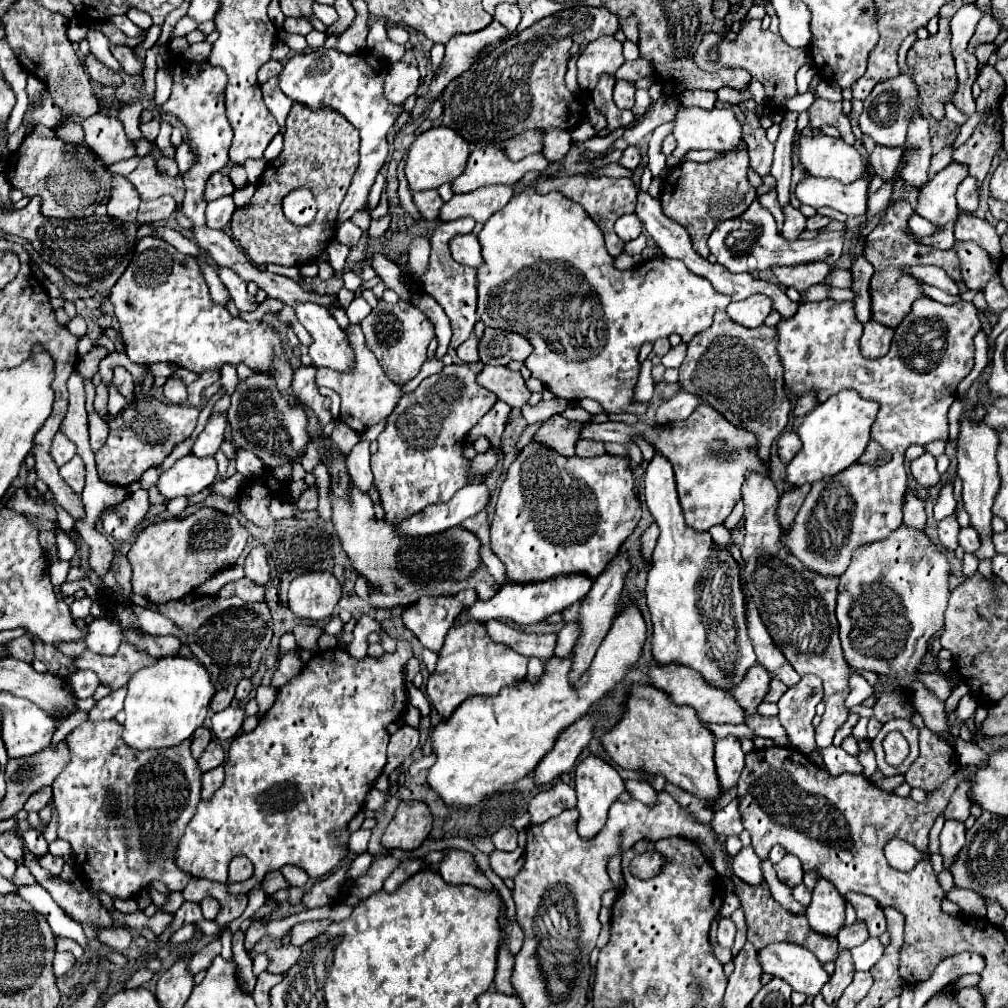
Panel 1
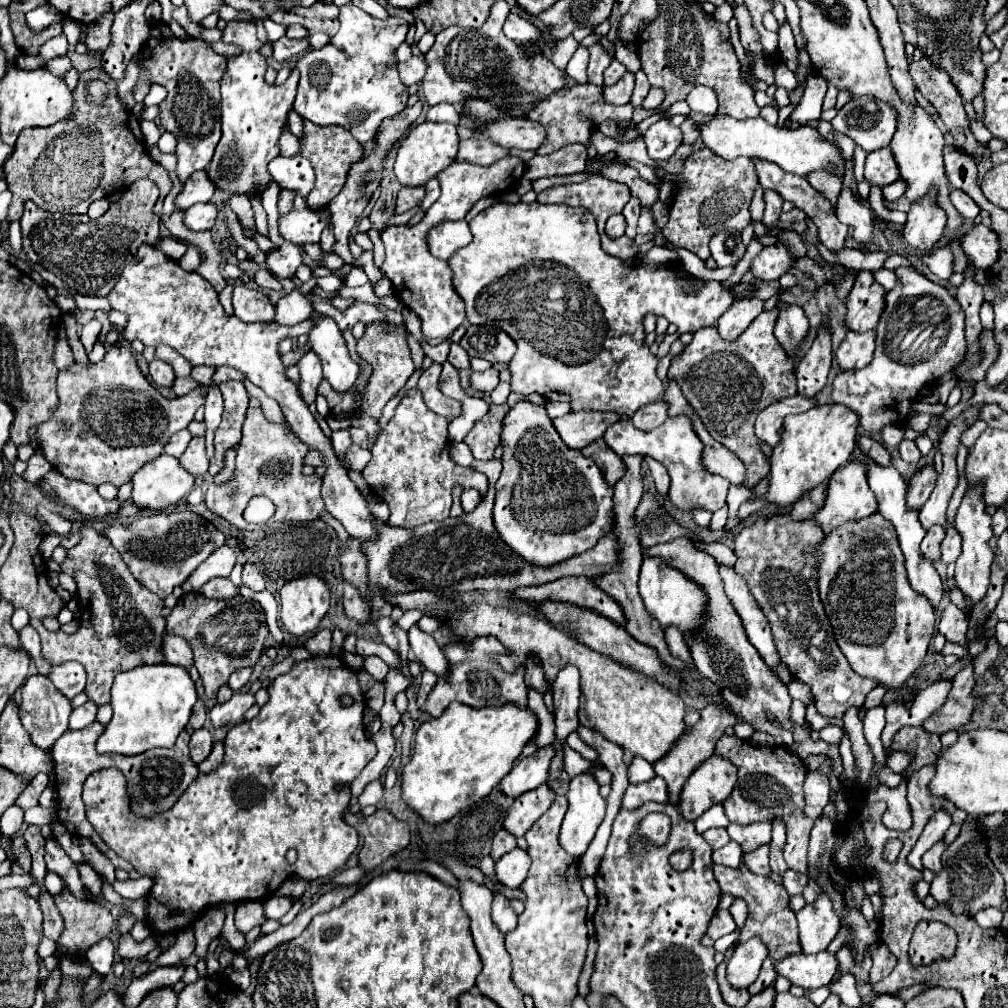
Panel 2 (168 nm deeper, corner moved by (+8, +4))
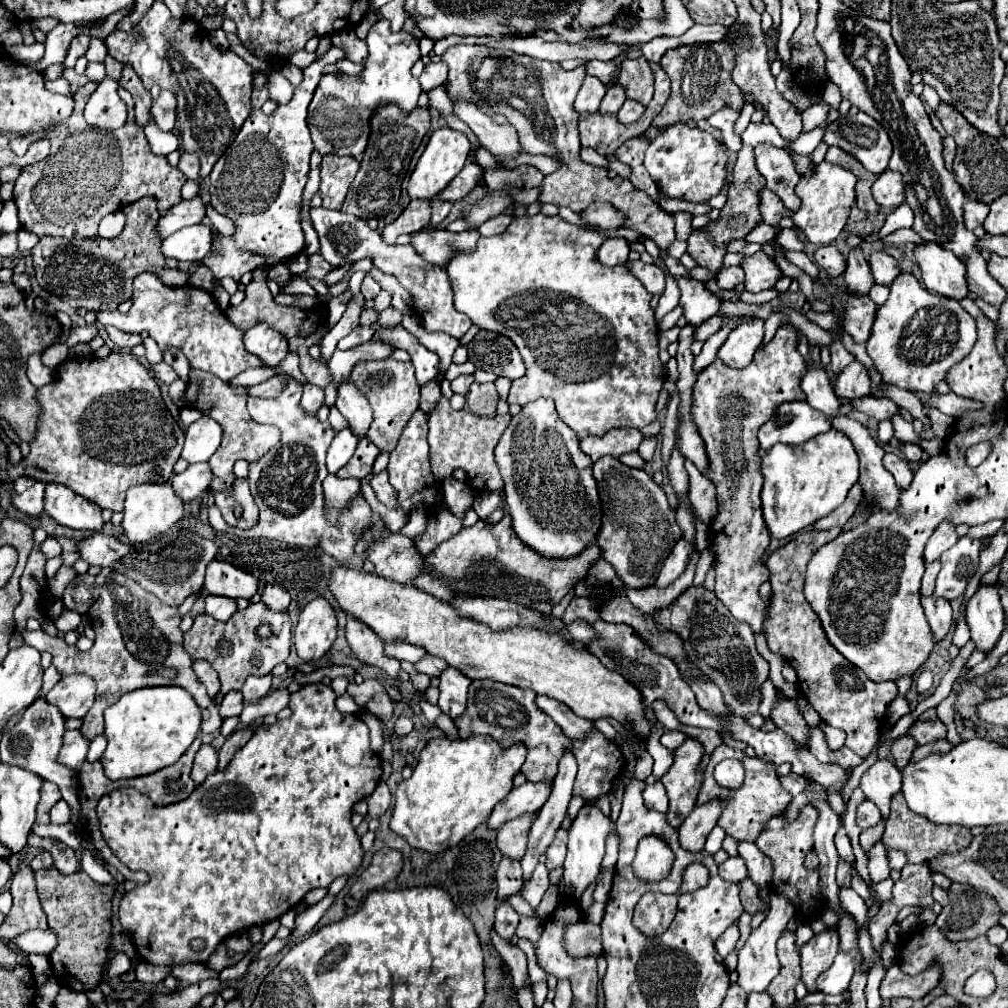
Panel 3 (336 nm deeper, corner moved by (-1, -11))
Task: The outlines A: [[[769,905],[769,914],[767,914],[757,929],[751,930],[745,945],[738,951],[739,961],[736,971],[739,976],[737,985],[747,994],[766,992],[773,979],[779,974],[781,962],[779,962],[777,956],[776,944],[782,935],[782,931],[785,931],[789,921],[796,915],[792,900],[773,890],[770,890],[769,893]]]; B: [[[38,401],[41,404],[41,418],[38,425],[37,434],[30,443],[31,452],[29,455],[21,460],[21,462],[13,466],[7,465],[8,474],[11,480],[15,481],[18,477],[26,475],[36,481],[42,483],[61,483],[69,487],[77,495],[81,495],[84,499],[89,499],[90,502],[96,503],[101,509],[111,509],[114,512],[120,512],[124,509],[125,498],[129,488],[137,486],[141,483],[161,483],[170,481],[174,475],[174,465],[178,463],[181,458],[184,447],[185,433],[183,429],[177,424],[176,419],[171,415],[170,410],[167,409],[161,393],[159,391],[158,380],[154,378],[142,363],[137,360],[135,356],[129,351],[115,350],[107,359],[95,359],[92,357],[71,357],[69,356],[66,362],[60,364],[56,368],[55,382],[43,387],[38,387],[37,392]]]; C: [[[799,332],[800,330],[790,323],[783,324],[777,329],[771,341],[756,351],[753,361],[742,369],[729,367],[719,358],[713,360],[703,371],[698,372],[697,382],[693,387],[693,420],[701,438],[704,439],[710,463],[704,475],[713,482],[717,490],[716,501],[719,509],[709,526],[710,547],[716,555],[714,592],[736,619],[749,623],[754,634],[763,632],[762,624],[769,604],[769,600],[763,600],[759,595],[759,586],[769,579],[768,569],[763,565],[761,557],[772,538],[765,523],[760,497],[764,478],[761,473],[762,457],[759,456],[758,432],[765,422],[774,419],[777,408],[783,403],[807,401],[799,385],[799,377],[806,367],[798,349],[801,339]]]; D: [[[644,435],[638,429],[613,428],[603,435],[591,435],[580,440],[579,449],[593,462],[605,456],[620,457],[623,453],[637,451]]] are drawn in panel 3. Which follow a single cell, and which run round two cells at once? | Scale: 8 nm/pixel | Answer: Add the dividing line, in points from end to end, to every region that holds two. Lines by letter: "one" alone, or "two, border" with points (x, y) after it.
A: one
B: one
C: one
D: one

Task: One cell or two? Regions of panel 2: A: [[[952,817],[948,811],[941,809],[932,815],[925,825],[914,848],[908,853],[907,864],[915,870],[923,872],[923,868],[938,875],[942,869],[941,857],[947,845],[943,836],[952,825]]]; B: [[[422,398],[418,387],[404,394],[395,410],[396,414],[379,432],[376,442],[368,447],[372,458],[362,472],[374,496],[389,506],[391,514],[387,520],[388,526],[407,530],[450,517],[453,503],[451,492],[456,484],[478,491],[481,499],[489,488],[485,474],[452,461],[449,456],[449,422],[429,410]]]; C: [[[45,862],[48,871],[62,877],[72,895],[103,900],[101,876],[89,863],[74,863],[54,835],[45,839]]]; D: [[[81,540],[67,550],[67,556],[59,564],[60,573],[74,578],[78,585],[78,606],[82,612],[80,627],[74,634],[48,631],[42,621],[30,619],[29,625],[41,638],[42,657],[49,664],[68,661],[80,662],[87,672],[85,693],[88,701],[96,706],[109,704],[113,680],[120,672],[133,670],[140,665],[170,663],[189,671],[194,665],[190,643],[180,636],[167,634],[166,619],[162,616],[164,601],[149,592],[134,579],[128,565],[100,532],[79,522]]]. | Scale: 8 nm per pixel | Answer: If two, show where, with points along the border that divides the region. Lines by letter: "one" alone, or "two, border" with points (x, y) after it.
A: two, border (941, 841), (934, 843), (921, 856), (920, 861), (923, 867)
B: one
C: two, border (77, 864), (76, 869), (79, 879), (91, 896)
D: two, border (165, 632), (162, 636), (160, 652), (167, 662)

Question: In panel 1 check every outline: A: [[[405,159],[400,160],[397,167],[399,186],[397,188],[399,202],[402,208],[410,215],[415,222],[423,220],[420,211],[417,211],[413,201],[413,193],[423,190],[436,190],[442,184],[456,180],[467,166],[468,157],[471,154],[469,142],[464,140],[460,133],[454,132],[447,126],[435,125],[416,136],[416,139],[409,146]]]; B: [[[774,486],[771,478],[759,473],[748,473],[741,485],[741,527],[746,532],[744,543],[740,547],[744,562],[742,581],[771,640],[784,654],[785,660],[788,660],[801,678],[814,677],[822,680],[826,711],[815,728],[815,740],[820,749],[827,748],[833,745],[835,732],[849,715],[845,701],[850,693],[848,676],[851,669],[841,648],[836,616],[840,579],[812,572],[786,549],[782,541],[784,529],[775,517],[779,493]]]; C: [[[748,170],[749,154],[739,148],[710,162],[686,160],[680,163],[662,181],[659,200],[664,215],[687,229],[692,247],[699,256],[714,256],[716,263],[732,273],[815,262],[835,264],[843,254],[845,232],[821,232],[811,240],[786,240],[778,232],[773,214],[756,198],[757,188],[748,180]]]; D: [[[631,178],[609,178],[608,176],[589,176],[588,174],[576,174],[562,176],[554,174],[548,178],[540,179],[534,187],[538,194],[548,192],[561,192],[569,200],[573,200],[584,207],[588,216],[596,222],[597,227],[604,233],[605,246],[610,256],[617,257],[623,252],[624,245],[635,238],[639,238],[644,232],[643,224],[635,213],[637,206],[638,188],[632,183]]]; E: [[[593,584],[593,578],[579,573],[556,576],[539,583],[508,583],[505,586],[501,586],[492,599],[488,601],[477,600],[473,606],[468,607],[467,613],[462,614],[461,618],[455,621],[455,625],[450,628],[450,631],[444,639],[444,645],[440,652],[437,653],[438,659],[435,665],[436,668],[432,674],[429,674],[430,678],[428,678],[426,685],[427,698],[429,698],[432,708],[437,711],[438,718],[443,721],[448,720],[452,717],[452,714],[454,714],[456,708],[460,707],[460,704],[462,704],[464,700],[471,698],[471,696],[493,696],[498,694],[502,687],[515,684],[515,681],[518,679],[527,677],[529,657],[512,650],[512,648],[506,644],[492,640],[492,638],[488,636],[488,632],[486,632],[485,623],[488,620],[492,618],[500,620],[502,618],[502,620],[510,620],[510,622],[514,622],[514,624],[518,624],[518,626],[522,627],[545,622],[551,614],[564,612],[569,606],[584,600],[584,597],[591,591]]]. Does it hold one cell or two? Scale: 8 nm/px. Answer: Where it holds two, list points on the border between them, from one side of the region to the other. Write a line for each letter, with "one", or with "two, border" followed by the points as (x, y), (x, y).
A: two, border (405, 159), (404, 177), (408, 187), (413, 192)
B: one
C: two, border (756, 199), (739, 215), (725, 218), (711, 230), (706, 241), (707, 248), (711, 254)
D: two, border (634, 213), (624, 213), (614, 223), (615, 233), (625, 242)
E: two, border (484, 623), (482, 621), (464, 619), (455, 625)

